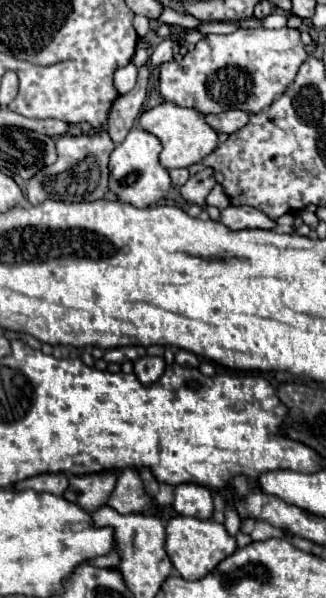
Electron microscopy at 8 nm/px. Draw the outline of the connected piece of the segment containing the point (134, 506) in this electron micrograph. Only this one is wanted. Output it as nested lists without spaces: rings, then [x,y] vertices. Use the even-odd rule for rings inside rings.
[[[126,467],[116,483],[114,493],[108,499],[108,507],[118,511],[120,515],[142,513],[154,505],[152,497],[144,489],[144,481],[136,469]]]

